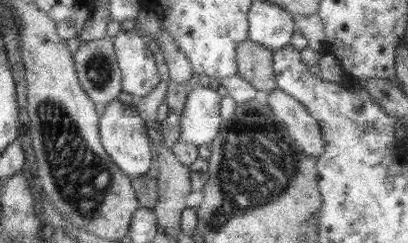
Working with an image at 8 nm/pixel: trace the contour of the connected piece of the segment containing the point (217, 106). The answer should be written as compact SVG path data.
M195 85L187 95L181 115L180 137L198 148L211 144L223 127L221 98L217 90Z

